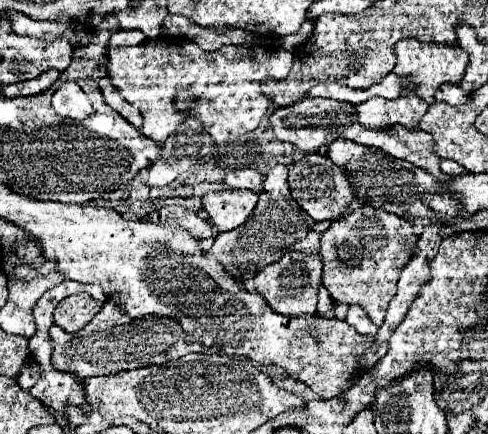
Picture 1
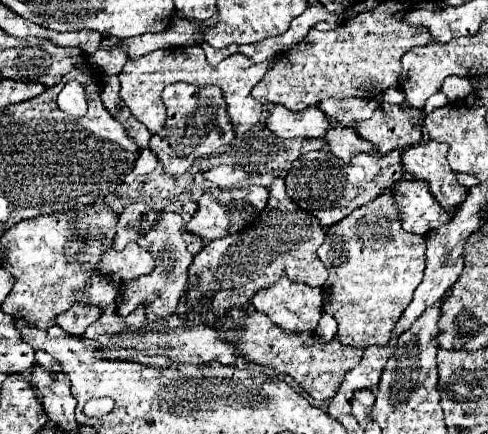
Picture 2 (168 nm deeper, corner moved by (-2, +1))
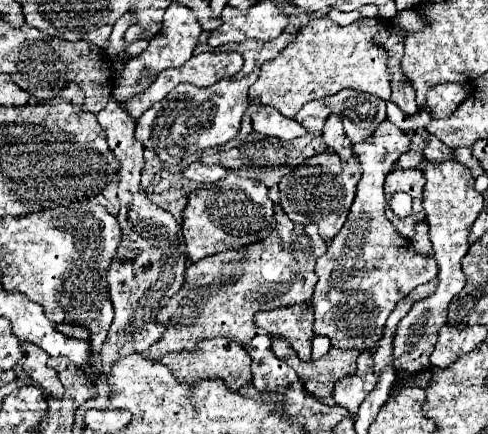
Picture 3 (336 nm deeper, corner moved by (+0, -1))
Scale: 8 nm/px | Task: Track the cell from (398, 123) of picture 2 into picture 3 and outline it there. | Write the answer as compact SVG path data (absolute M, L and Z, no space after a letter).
M383 121L371 141L353 147L363 175L357 185L351 213L341 231L329 241L329 249L317 261L319 281L311 299L315 317L315 335L327 337L331 347L373 351L383 325L395 305L407 297L417 285L431 281L437 275L437 263L431 257L415 255L409 239L403 239L391 221L385 217L383 181L397 159L409 147L409 137L393 123Z

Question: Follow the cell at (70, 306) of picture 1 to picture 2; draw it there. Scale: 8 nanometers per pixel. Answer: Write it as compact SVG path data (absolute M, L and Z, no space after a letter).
M75 303L69 311L59 313L55 323L71 335L83 335L85 329L101 317L101 309L89 303Z

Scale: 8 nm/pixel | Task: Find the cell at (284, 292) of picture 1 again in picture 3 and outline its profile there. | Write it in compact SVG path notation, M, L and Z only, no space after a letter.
M295 305L291 309L275 309L255 315L255 325L271 337L283 337L297 351L301 361L311 357L313 321L307 305Z

